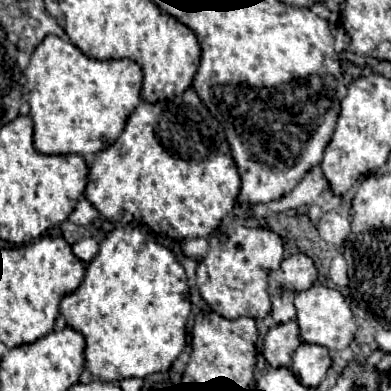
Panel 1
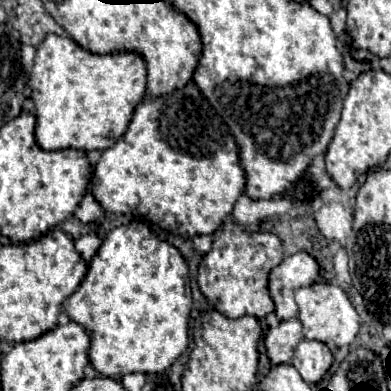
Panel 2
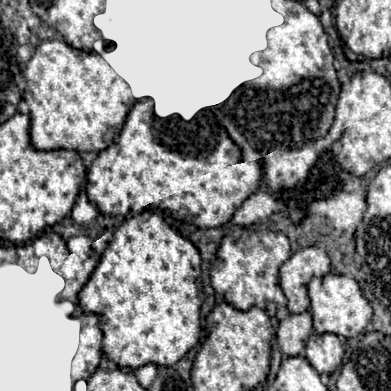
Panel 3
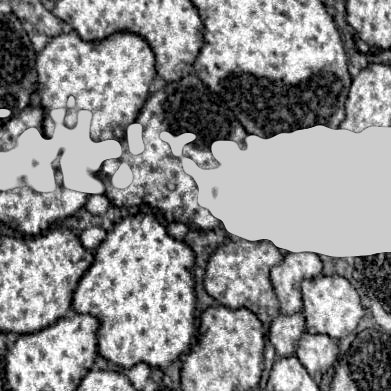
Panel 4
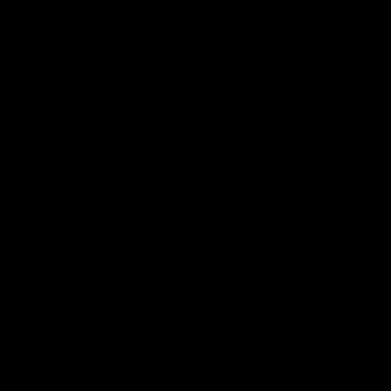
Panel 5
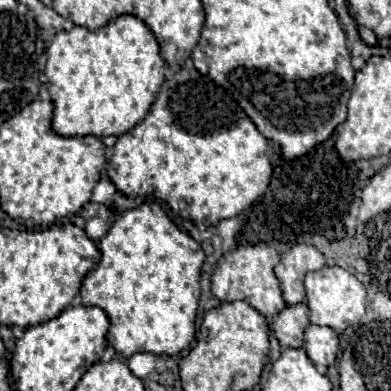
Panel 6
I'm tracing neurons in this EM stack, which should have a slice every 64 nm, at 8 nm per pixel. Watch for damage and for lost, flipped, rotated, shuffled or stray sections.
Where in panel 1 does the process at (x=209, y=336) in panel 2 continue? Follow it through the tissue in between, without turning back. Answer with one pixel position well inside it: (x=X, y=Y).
(x=223, y=366)

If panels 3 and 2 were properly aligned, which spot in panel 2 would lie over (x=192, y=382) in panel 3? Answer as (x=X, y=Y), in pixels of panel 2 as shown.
(x=183, y=387)

